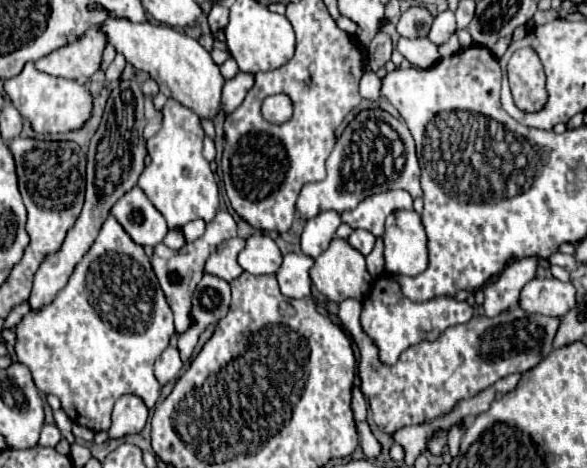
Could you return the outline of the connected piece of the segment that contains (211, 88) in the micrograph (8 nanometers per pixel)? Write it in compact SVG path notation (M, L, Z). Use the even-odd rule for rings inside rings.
M109 18L97 28L105 30L109 44L113 44L115 50L127 58L127 62L139 70L149 72L149 76L159 84L159 90L167 98L181 102L185 108L193 110L199 118L205 120L213 120L215 114L223 108L221 90L225 78L221 76L221 70L213 62L211 54L195 38L181 34L171 26L149 26L149 22L135 24L123 18Z

